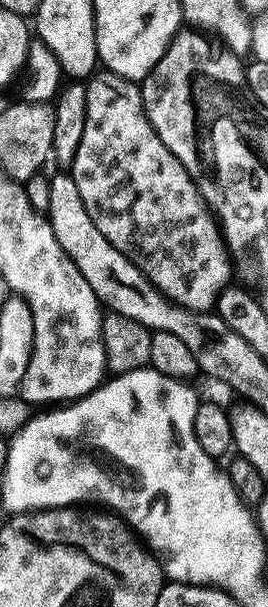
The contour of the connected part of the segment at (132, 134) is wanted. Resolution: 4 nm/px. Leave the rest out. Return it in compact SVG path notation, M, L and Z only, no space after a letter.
M101 69L85 83L83 141L79 141L79 149L75 153L75 161L71 168L71 174L76 187L79 189L79 197L83 197L83 205L87 209L87 213L91 217L95 229L99 229L99 233L103 233L103 237L107 237L107 241L111 241L111 245L115 249L119 249L119 253L123 253L128 257L140 269L142 274L145 275L145 278L170 303L177 303L178 306L185 307L188 311L212 312L216 308L218 295L226 287L230 286L232 280L229 279L233 275L233 267L229 264L231 252L226 246L225 236L222 234L217 215L213 213L210 205L206 203L205 198L201 195L201 190L193 184L193 179L187 173L187 169L183 169L179 157L175 157L175 153L171 153L171 149L167 149L167 145L163 145L163 141L157 136L145 112L140 86L134 80L124 79L122 75L116 75L113 71Z

